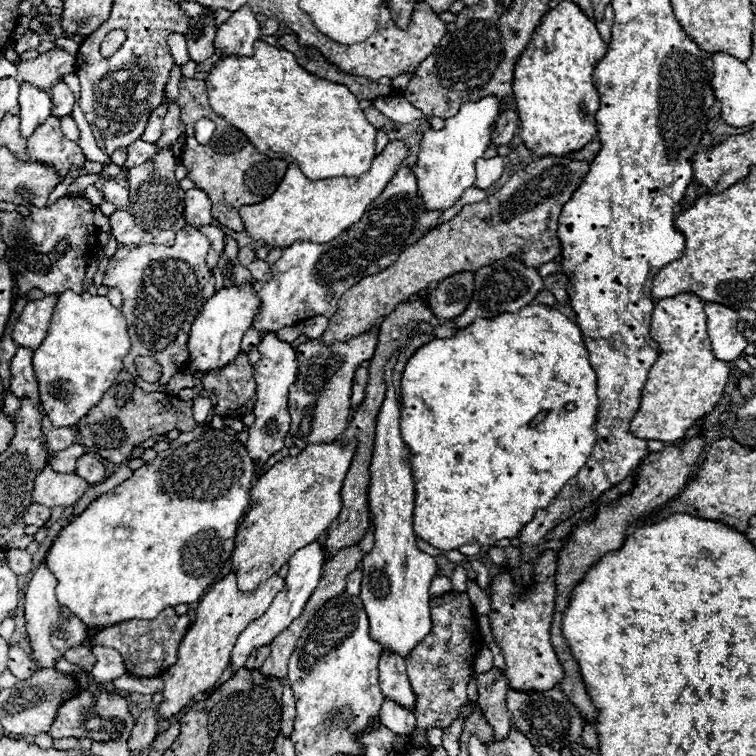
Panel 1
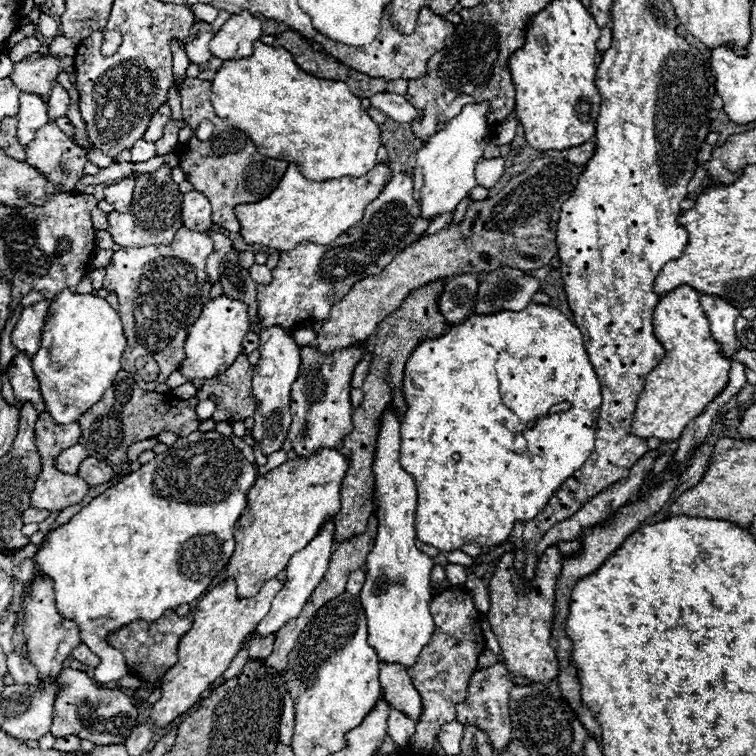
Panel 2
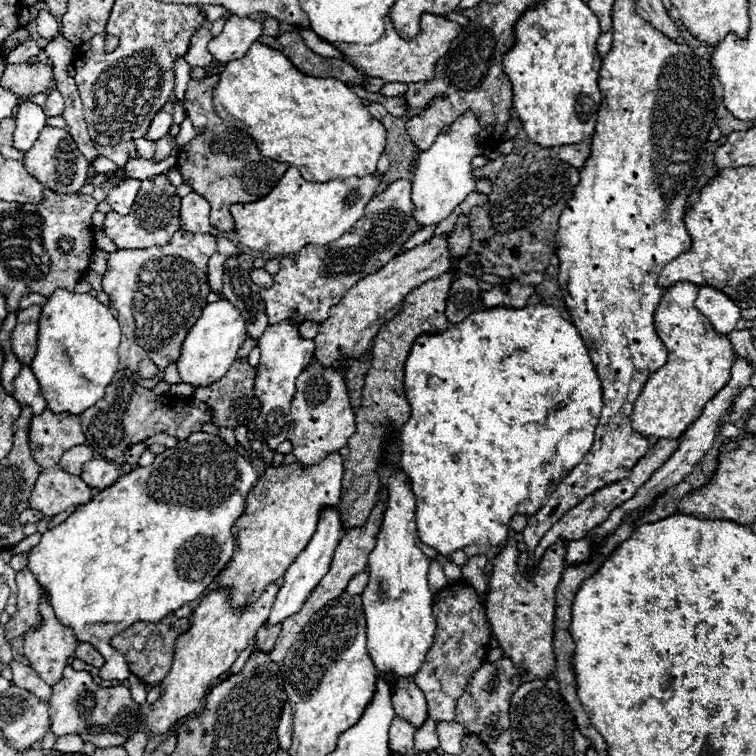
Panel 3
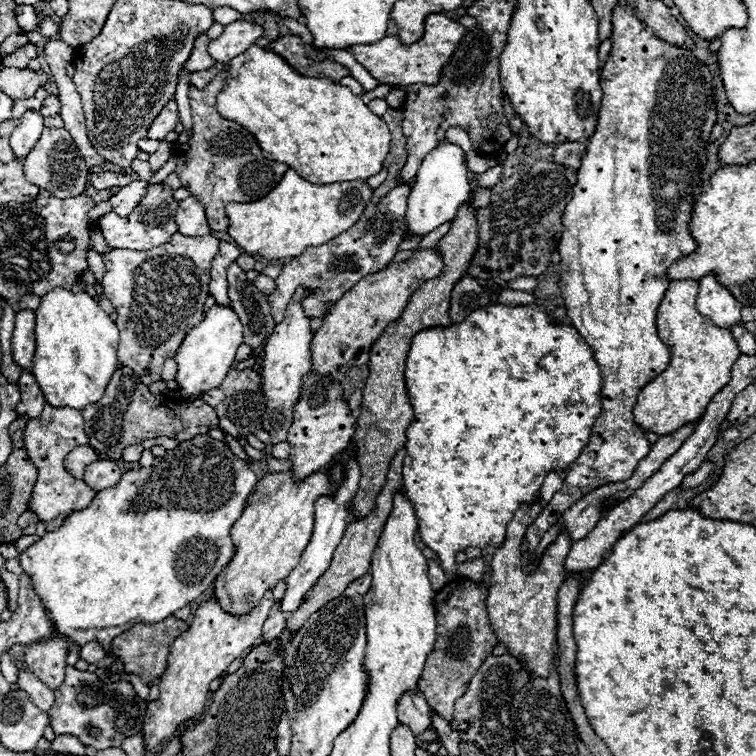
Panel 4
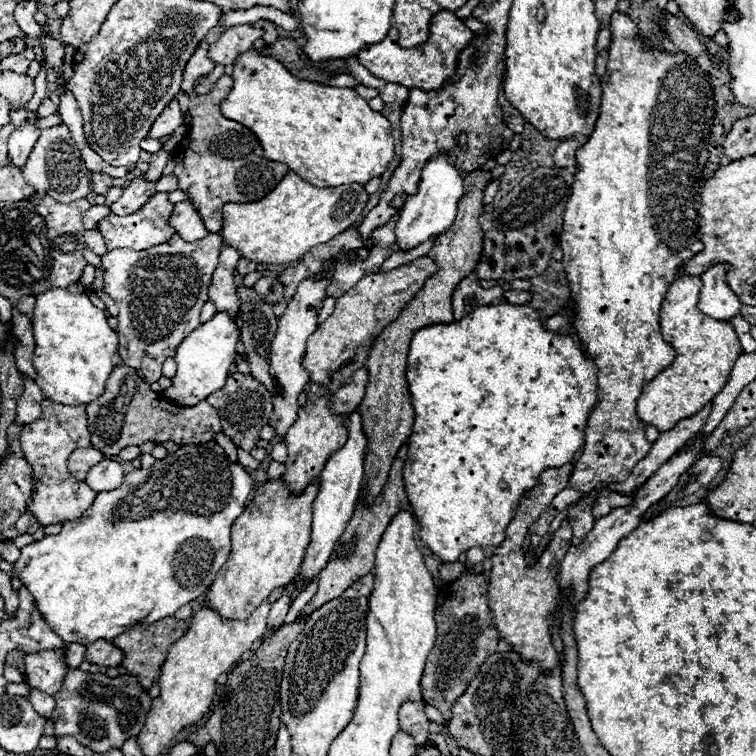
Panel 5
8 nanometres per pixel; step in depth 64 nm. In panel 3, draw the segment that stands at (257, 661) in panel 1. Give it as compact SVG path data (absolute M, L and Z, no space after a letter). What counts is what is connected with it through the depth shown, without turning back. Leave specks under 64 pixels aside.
M276 624L276 628L260 628L256 638L252 640L252 648L262 650L262 652L272 652L274 642L280 634L280 628L282 628L282 624Z

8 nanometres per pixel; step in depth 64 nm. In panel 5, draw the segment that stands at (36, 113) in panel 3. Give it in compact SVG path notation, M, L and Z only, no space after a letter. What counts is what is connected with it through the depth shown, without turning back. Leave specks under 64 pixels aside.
M24 120L22 126L18 126L8 140L8 156L12 156L10 164L16 164L18 168L24 166L24 160L28 160L28 154L32 152L36 140L40 138L38 122Z

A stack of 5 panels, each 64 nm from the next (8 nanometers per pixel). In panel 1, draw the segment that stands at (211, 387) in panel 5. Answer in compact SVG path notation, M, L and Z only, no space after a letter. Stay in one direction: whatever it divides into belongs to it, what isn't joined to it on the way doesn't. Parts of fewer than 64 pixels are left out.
M242 284L242 286L230 286L230 288L220 288L214 296L208 298L204 304L200 316L192 324L190 332L190 358L188 366L184 372L192 374L196 370L202 370L204 374L216 368L222 368L224 364L232 362L240 354L240 342L246 330L252 326L256 314L260 312L260 298L256 296L256 290L252 284Z

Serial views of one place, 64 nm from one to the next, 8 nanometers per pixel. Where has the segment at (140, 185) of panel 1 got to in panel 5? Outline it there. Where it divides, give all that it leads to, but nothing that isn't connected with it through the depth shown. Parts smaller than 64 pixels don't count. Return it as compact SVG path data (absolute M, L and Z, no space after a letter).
M154 192L150 196L150 200L134 214L130 216L116 216L116 214L108 214L106 218L102 218L98 222L98 230L106 242L108 250L114 248L132 248L132 250L146 250L152 248L156 244L164 244L172 238L172 234L176 232L170 224L168 218L172 216L172 208L174 204L168 200L168 192Z

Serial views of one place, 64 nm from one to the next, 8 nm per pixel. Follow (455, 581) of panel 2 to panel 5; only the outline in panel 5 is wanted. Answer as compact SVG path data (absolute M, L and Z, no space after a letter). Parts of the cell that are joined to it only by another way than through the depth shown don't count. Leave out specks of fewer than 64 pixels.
M527 304L480 306L472 314L462 318L460 322L434 324L428 328L420 328L414 334L414 338L410 342L410 350L408 350L406 380L408 380L410 398L412 398L416 416L414 416L412 434L408 438L408 458L404 464L404 486L406 486L406 494L410 500L412 512L420 522L420 538L442 562L456 562L460 554L464 554L468 548L474 548L474 546L498 548L504 542L504 530L510 524L514 512L518 510L520 498L538 484L540 474L546 468L560 468L560 466L568 464L578 454L578 450L584 444L584 430L588 426L590 412L594 410L596 400L598 400L596 398L596 394L598 394L596 374L598 374L598 368L586 356L580 338L546 330L542 326L540 314Z

